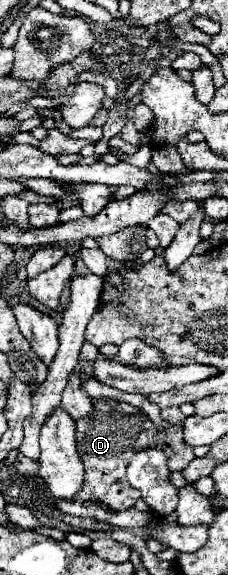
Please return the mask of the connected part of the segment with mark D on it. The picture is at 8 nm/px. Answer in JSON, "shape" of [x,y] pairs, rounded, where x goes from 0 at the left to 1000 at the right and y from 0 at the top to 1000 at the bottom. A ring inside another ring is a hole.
{"shape":[[[447,690],[404,694],[404,722],[333,732],[333,781],[368,805],[377,826],[368,826],[360,850],[316,864],[316,871],[447,875],[491,889],[570,885],[614,868],[614,857],[579,850],[544,830],[553,830],[561,802],[579,798],[596,784],[623,781],[614,767],[719,767],[719,770],[675,770],[667,777],[719,781],[719,788],[737,788],[754,819],[798,819],[851,798],[842,777],[807,770],[789,736],[746,739],[728,746],[693,746],[649,729],[640,718],[623,718],[570,701],[526,701],[526,697],[447,694]]]}

